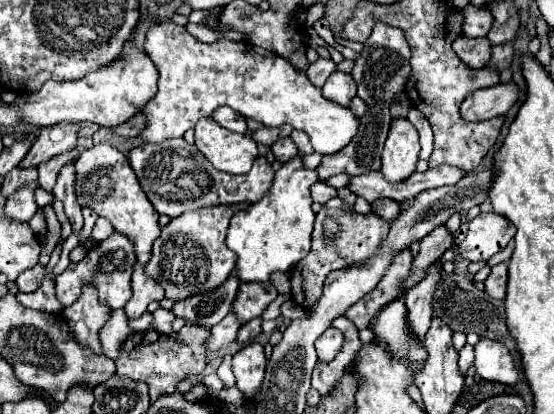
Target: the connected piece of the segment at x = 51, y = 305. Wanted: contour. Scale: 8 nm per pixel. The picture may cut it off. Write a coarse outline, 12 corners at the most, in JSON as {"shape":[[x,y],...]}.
{"shape":[[49,275],[35,293],[17,293],[29,309],[59,313],[63,305]]}

